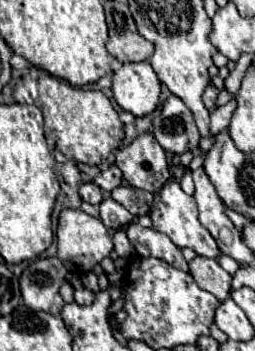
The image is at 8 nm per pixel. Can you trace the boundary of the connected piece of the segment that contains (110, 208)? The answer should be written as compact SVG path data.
M104 198L100 204L100 220L108 230L120 230L120 228L126 228L134 220L134 216L116 200Z

